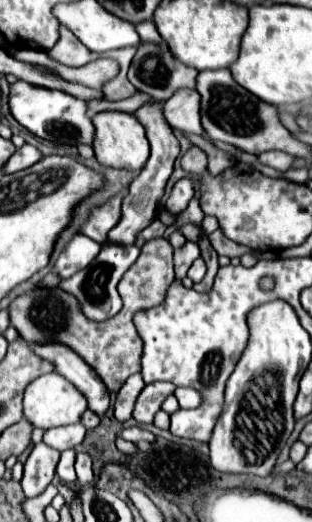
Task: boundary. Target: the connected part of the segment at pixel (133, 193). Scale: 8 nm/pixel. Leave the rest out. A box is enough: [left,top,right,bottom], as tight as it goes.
[107,103,179,245]

